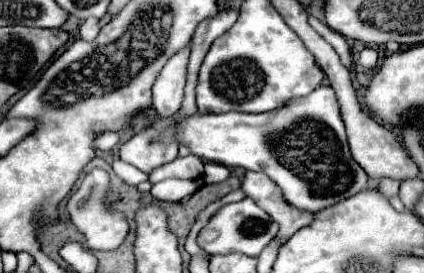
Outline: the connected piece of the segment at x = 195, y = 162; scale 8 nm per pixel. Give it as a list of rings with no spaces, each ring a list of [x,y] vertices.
[[[184,156],[184,158],[176,158],[164,166],[160,166],[158,170],[152,170],[150,174],[150,182],[162,182],[166,178],[200,178],[204,174],[204,162],[198,156]]]

